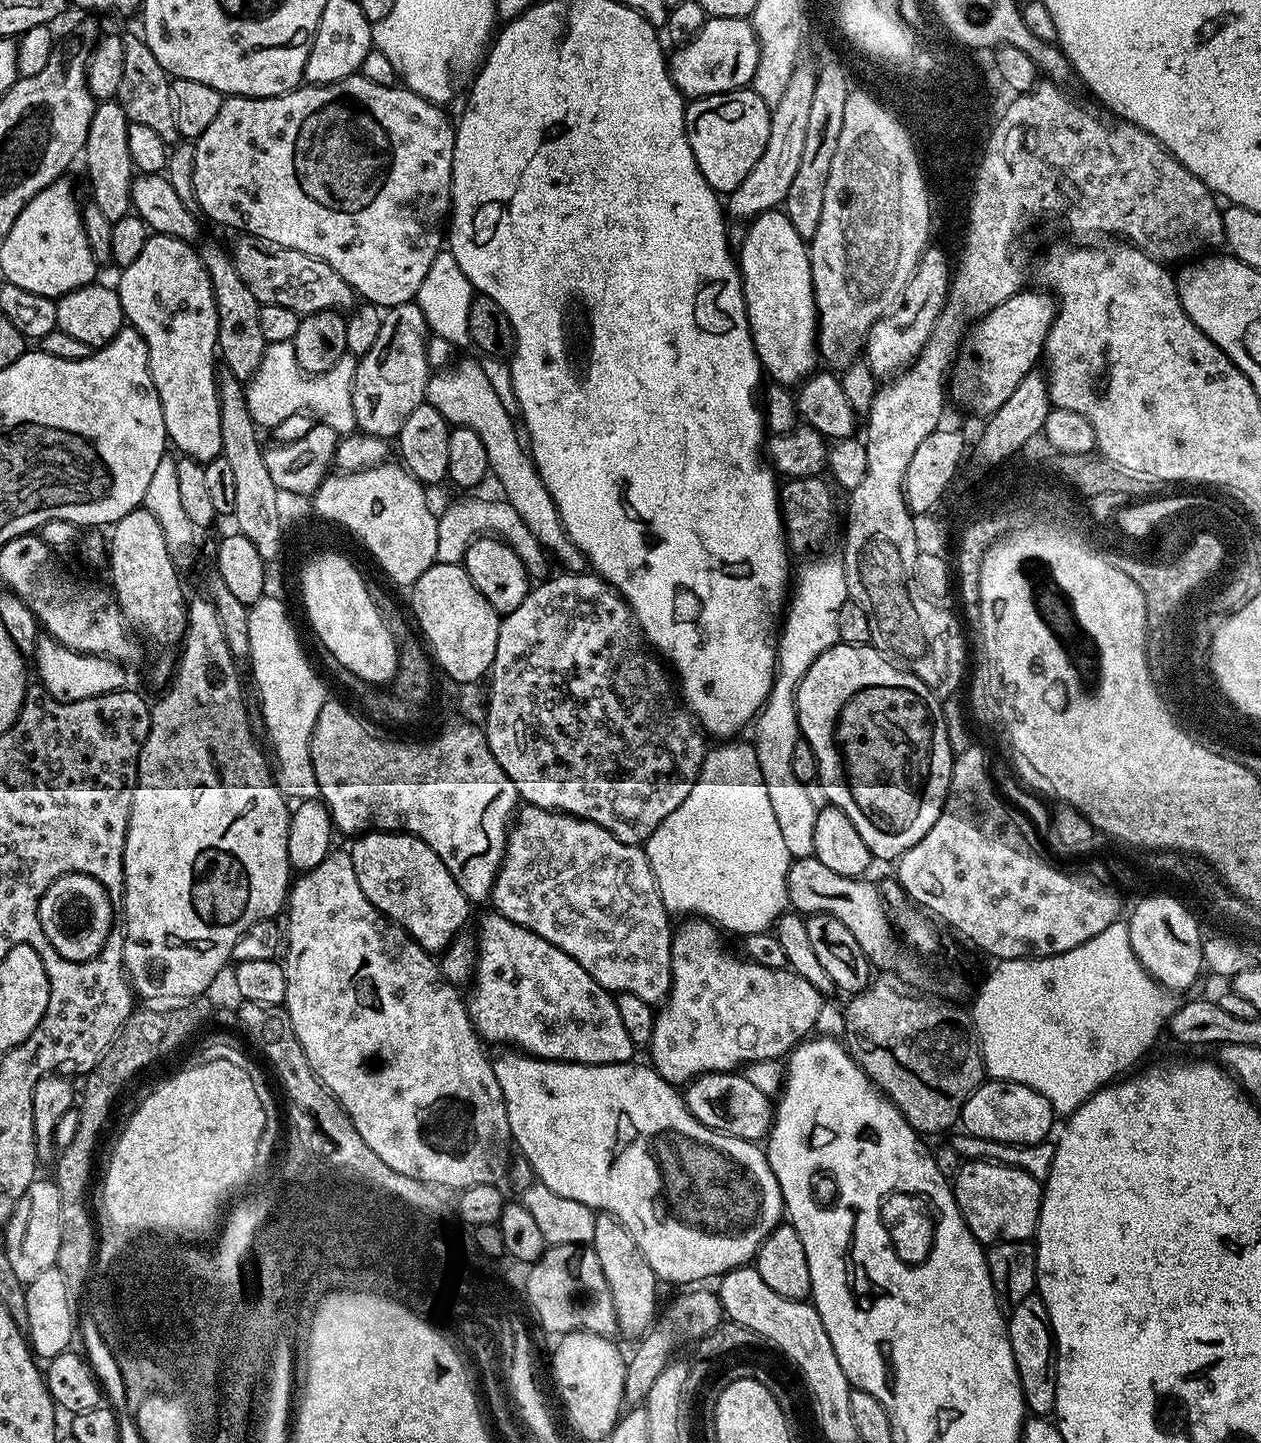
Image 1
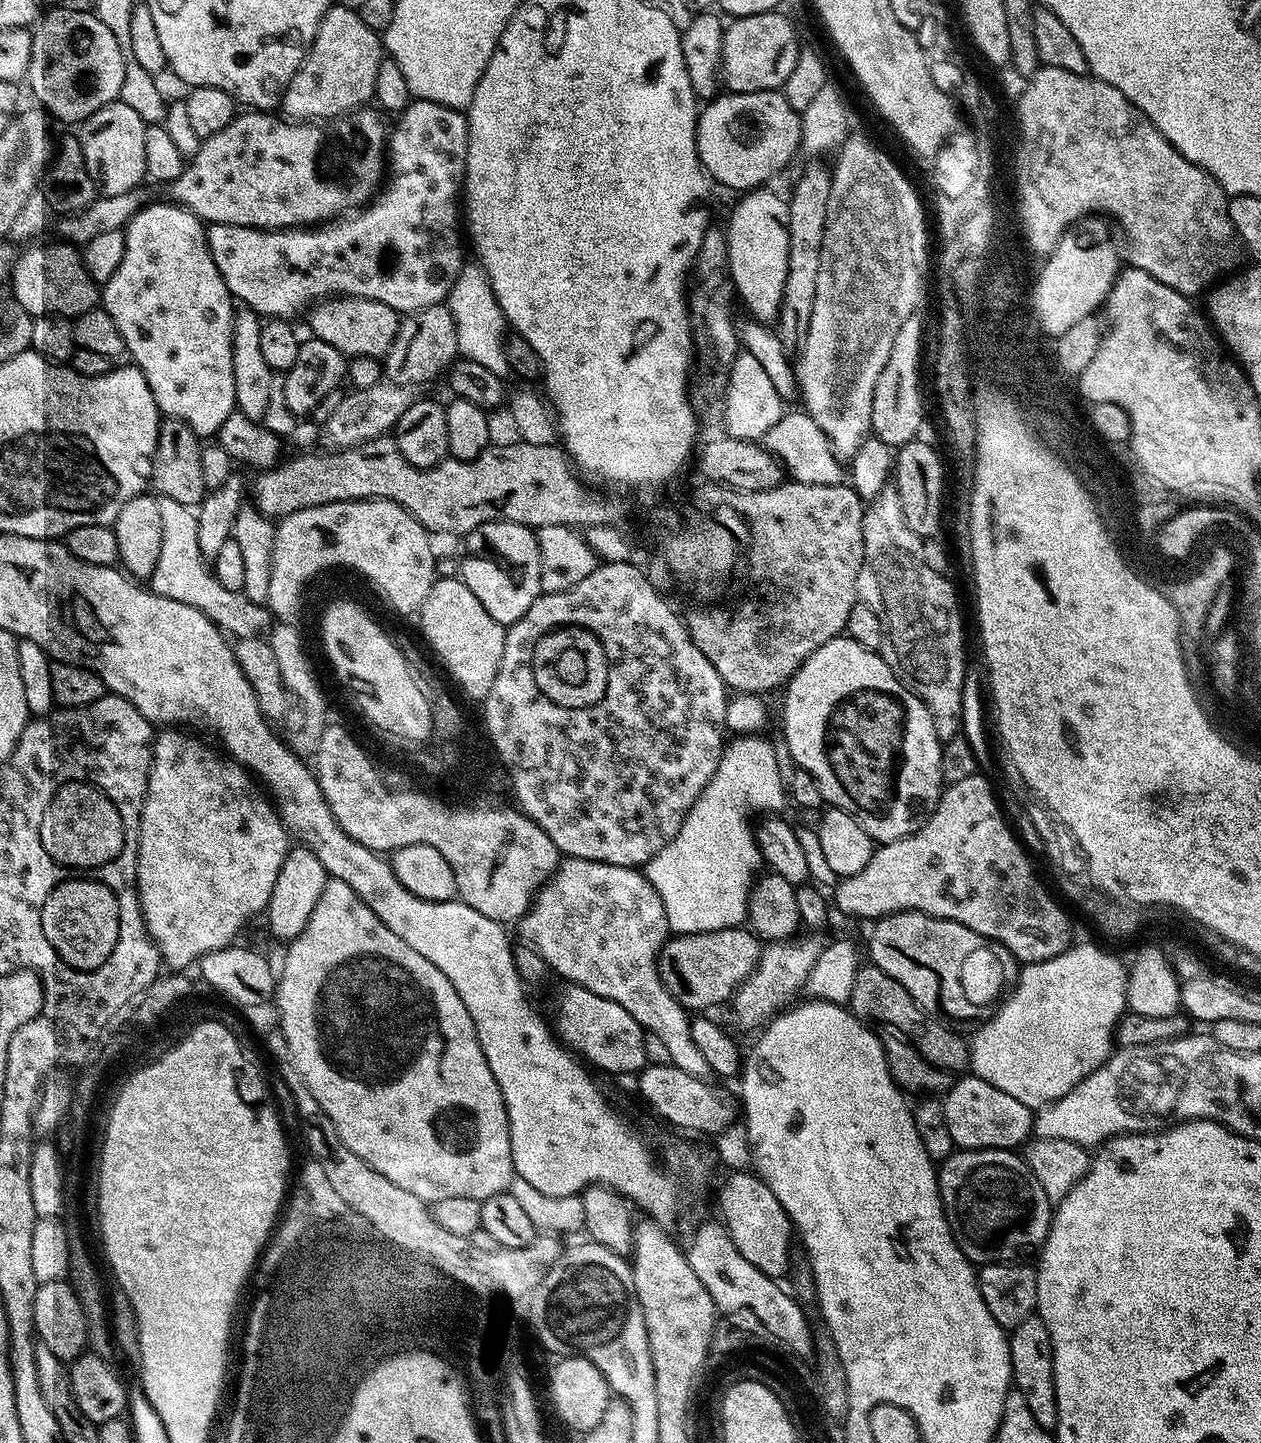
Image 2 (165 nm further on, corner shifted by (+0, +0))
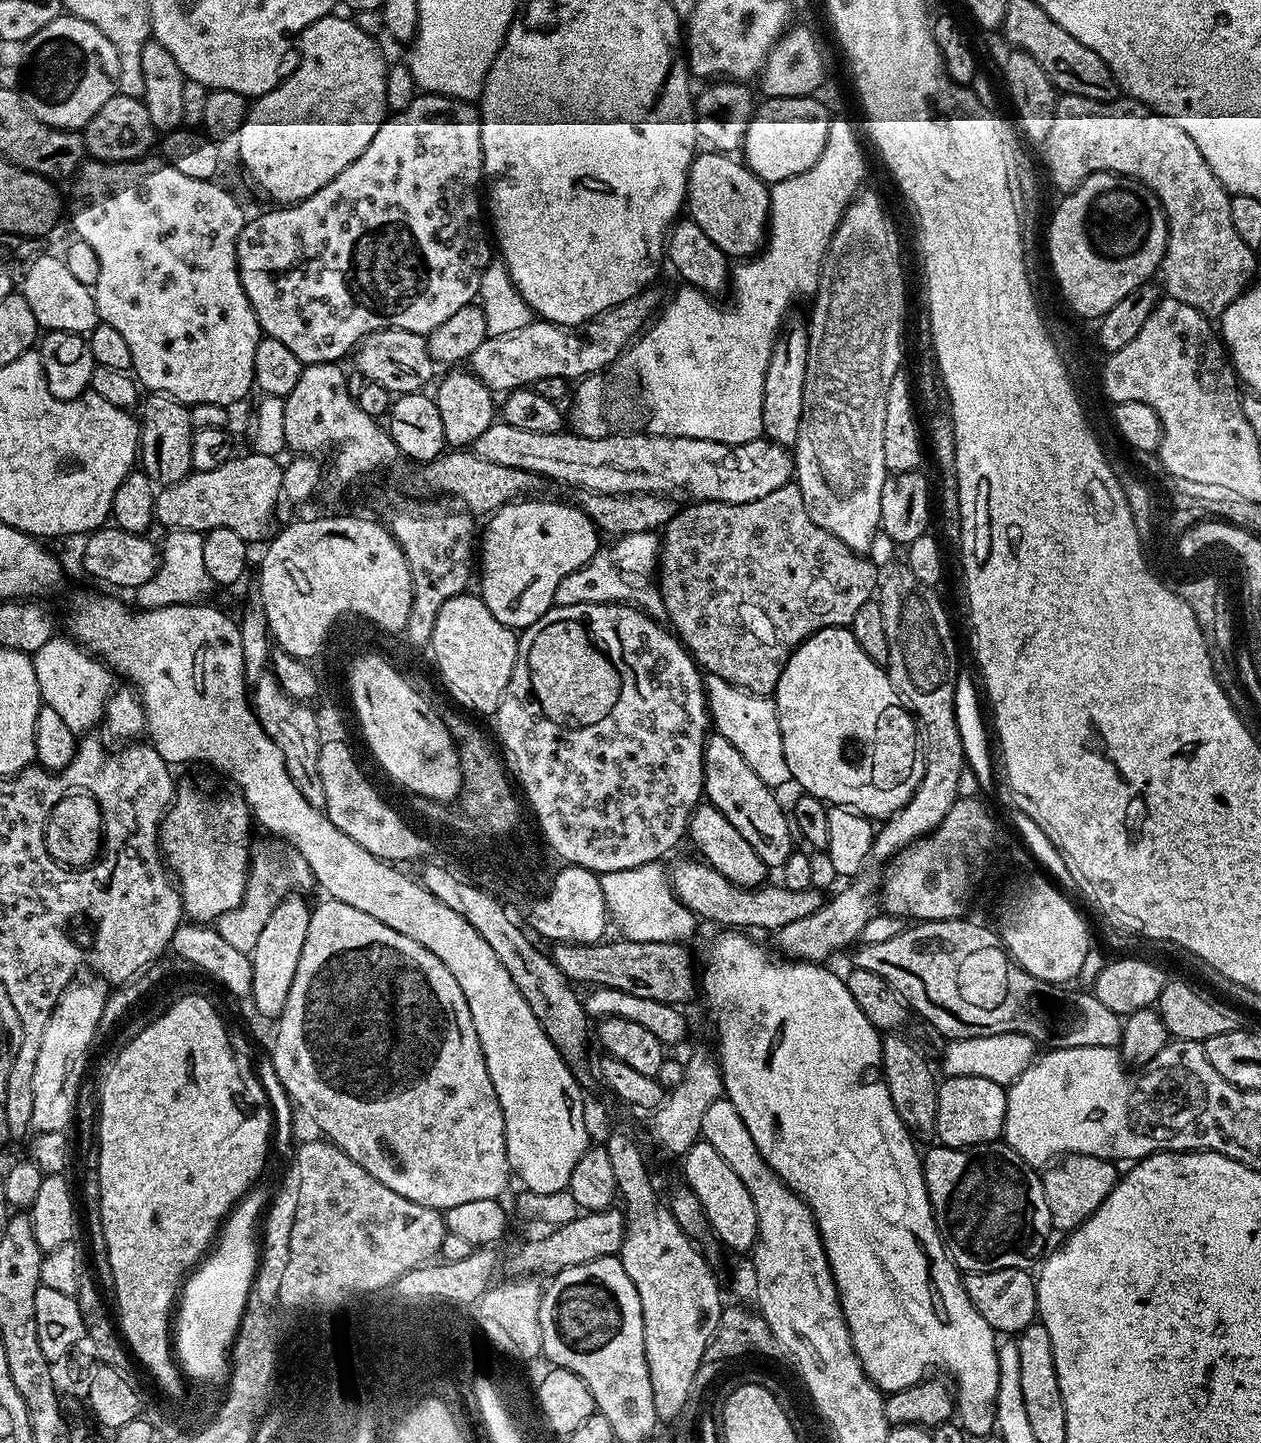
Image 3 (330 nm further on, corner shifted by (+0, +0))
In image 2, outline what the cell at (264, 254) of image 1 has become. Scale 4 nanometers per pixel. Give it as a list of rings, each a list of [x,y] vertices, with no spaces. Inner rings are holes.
[[[329,298],[323,301],[311,316],[312,324],[316,327],[315,335],[321,340],[330,342],[330,346],[334,346],[334,350],[341,352],[345,358],[387,356],[392,349],[402,319],[401,313],[395,312],[382,302],[359,298]]]

